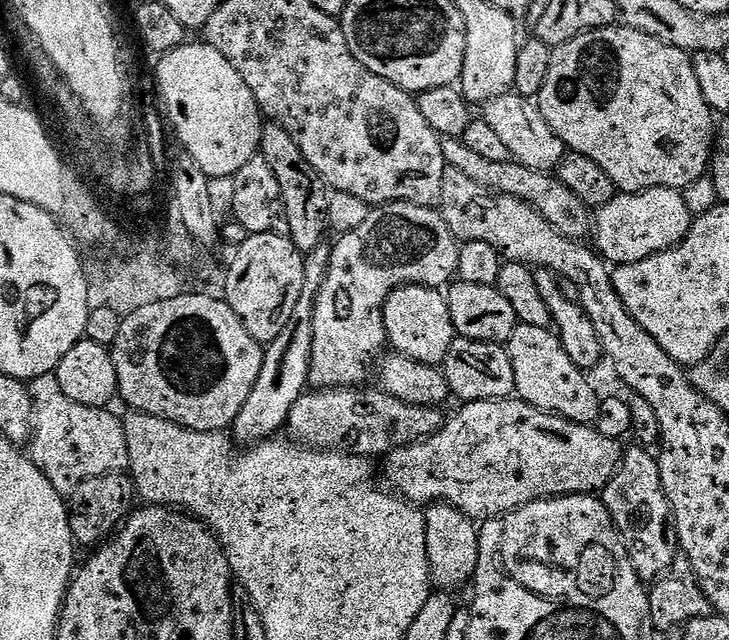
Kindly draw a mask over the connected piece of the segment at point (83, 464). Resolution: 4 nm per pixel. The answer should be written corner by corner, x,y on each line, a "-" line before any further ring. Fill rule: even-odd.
59,390
46,393
44,401
39,401
31,444
32,460
62,494
72,493
87,480
123,473
130,465
123,419
108,408
91,408
68,400

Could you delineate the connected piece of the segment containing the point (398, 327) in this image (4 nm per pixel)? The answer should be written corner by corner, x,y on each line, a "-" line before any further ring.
419,284
397,288
388,296
384,304
384,325
388,330
389,343
391,347
396,347
393,349
399,355
433,366
443,365
452,349
452,343
458,339
447,295
443,291

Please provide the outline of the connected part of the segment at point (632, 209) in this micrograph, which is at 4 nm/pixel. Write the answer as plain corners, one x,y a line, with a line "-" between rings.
645,188
642,192
618,194
594,216
594,248
609,265
642,262
683,242
692,231
694,217
686,206
683,191
674,188

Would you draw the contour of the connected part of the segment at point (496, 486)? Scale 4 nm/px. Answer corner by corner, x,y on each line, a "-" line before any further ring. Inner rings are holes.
519,398
473,400
461,408
464,409
453,420
451,417
427,440
396,448
387,457
391,487
403,499
417,506
453,504
473,520
483,522
505,516
535,500
599,493
615,478
622,461
621,445
604,437
595,427
575,424
564,416
553,416

